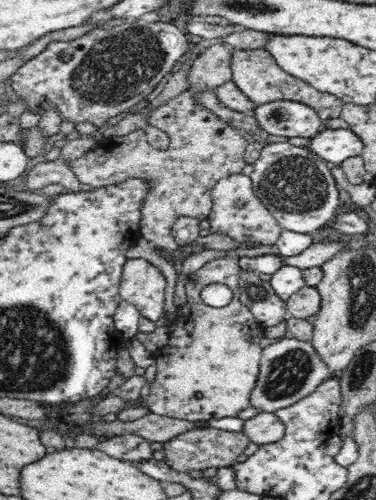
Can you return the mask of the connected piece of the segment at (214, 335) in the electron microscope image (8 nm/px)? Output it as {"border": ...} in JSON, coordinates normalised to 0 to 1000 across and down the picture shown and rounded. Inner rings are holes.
{"border":[[[630,510],[588,512],[551,522],[519,546],[492,554],[492,590],[497,602],[471,616],[471,634],[449,648],[444,690],[412,710],[415,748],[386,778],[386,802],[407,828],[449,836],[545,844],[559,838],[625,834],[657,814],[668,814],[662,788],[678,770],[697,702],[689,682],[702,674],[702,654],[678,644],[676,632],[638,602],[641,530]],[[588,568],[609,574],[620,586],[620,604],[601,614],[572,616],[545,610],[532,592],[551,570]]]}

